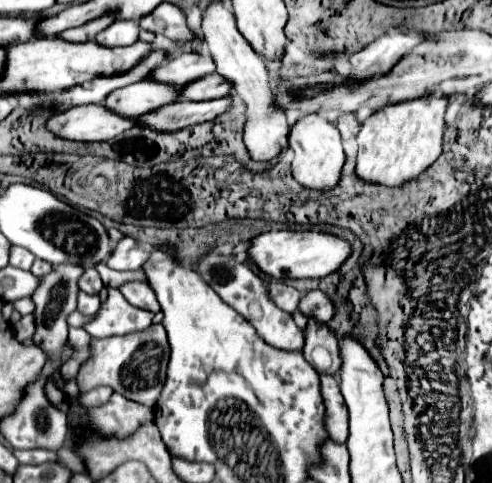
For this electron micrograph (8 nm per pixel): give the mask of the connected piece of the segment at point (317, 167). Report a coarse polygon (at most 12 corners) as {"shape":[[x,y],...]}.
{"shape":[[319,115],[291,127],[293,179],[317,191],[341,181],[339,131]]}

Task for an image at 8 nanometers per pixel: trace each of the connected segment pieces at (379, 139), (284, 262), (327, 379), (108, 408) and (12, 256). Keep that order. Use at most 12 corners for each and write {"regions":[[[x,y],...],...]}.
{"regions":[[[445,97],[385,107],[357,135],[355,175],[401,187],[441,155]],[[317,231],[261,233],[247,259],[273,279],[319,279],[349,257]],[[321,375],[325,431],[347,441],[347,407],[339,381]],[[113,393],[83,425],[127,437],[151,419],[149,407]],[[13,245],[9,265],[29,271],[33,259],[23,247]]]}

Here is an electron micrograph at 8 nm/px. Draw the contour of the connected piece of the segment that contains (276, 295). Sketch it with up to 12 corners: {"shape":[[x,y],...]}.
{"shape":[[283,281],[267,285],[271,301],[293,313],[301,293]]}

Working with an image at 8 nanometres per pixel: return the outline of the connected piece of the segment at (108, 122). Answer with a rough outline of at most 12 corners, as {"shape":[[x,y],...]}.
{"shape":[[105,105],[73,107],[49,121],[55,135],[109,141],[133,127]]}

